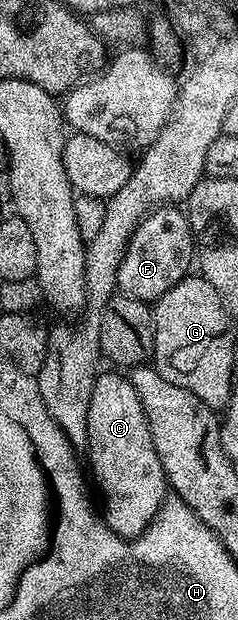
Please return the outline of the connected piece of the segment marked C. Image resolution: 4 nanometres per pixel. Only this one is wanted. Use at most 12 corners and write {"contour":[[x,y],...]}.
{"contour":[[98,373],[87,457],[120,538],[144,534],[167,483],[139,392]]}

